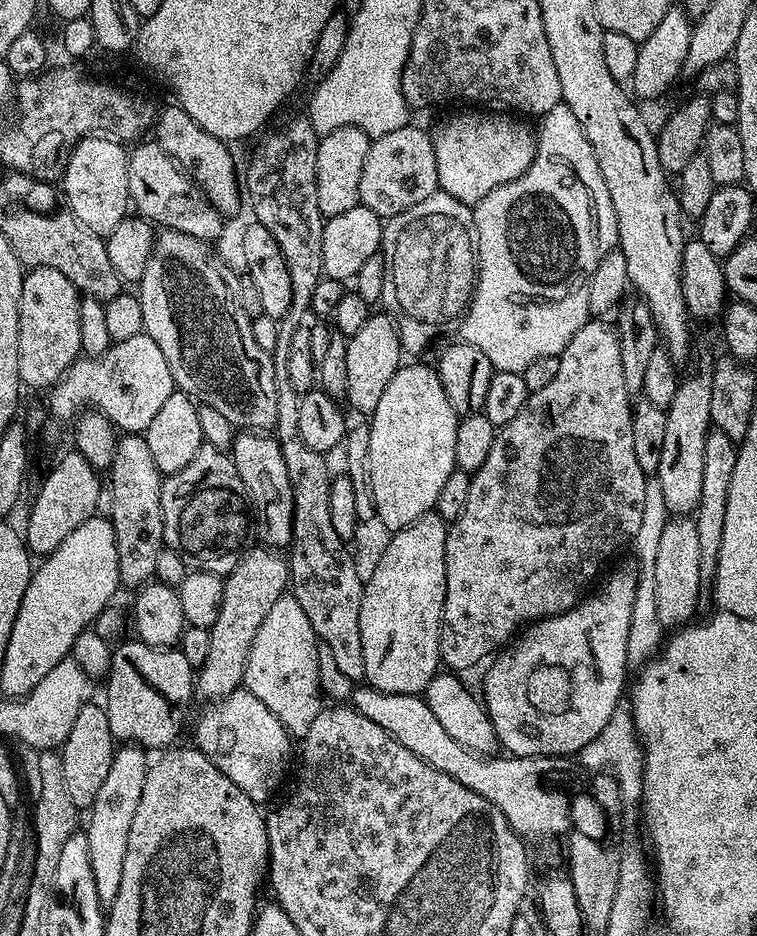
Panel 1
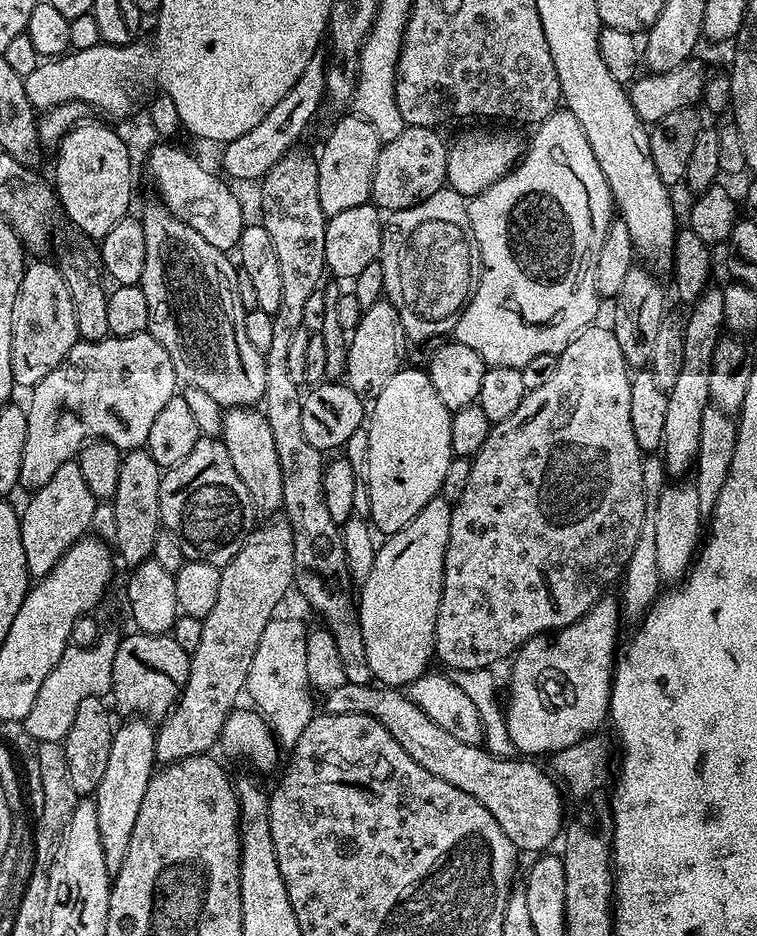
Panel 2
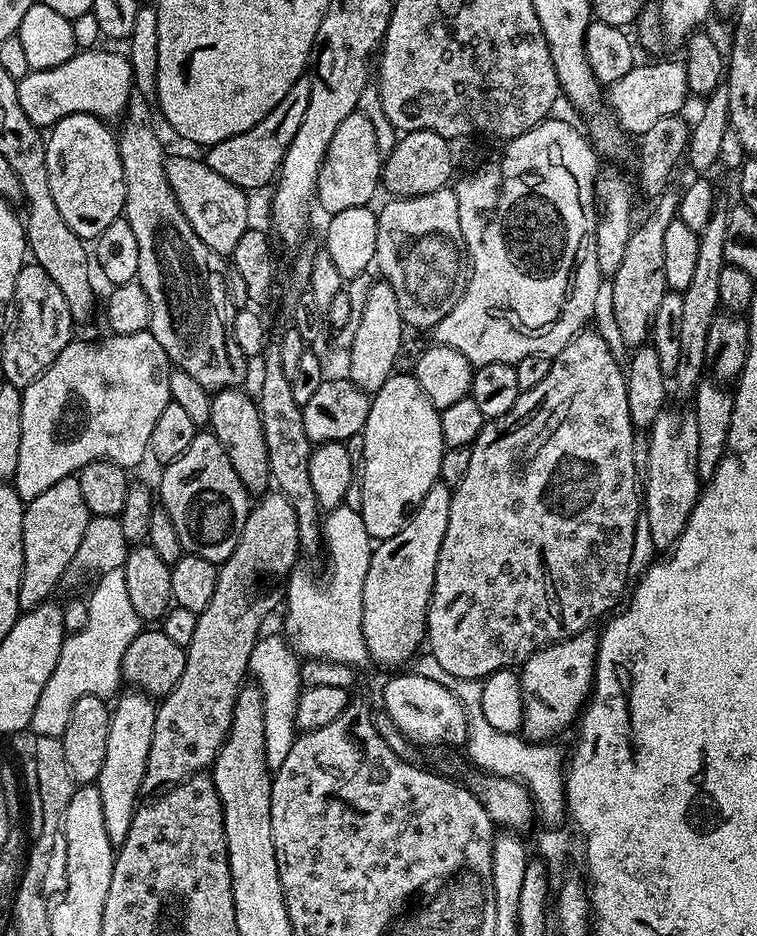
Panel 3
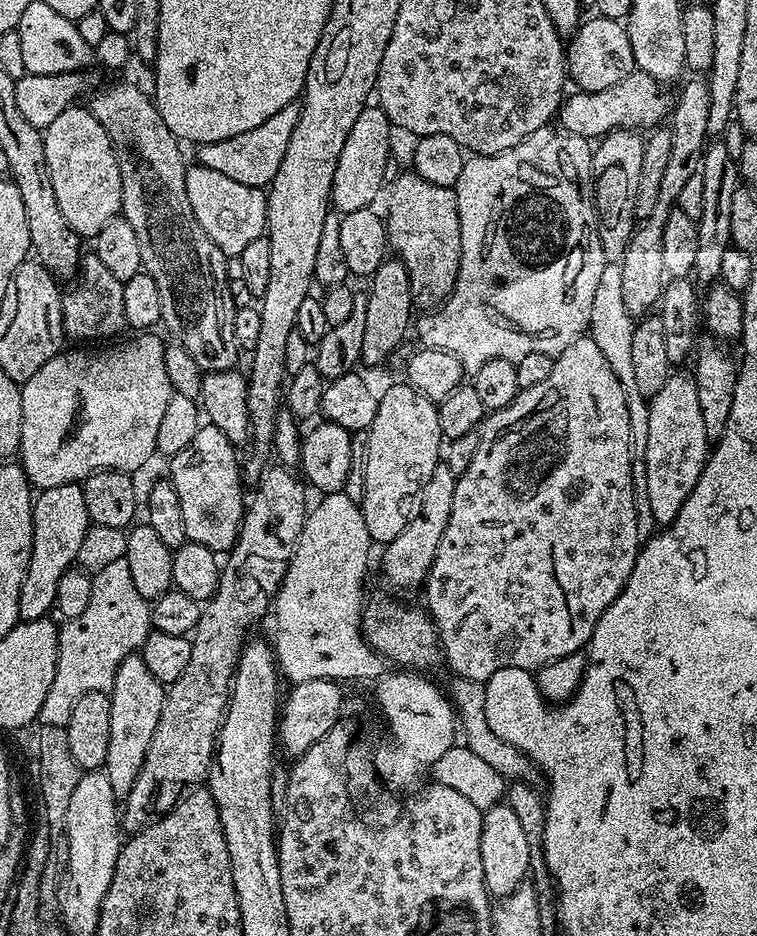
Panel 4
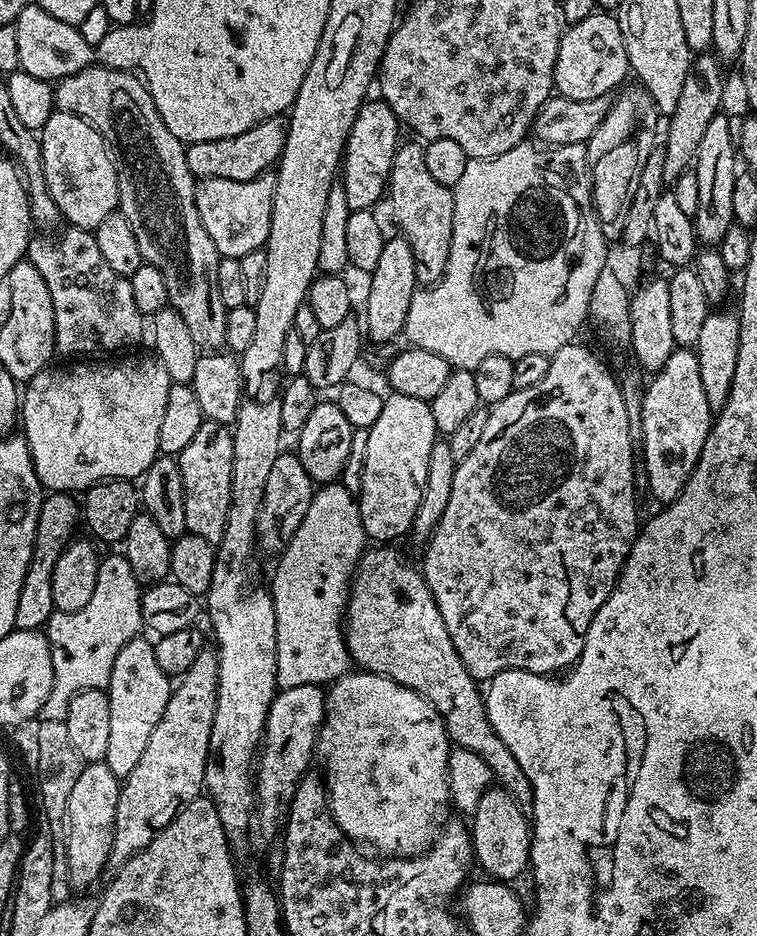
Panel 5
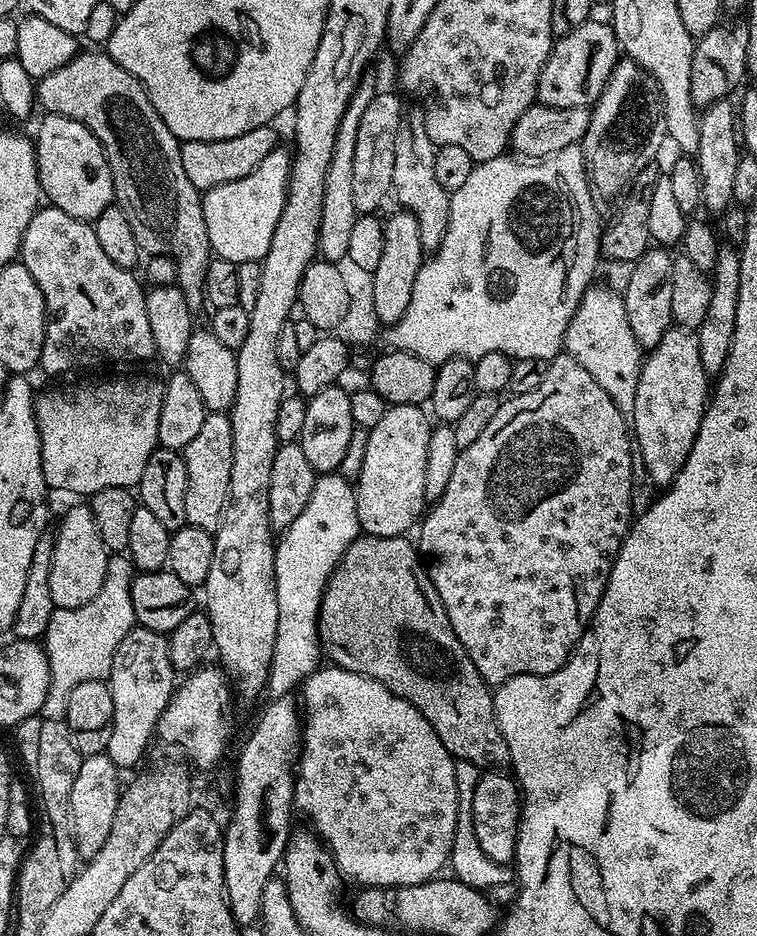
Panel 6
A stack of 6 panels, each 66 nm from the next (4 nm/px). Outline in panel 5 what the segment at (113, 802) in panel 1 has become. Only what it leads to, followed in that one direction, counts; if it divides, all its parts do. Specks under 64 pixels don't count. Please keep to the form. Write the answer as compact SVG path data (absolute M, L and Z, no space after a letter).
M141 634L126 642L114 658L114 670L110 670L110 682L106 689L110 702L110 742L106 746L103 763L108 769L121 778L128 776L150 742L150 734L154 734L154 726L162 718L166 710L166 702L170 702L173 681L158 666L158 654L155 643Z

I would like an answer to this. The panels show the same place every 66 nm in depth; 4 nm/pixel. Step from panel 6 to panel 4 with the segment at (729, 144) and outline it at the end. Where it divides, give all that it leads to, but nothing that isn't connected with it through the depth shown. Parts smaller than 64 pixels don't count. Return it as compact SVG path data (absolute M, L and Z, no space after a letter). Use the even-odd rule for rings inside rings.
M722 142L705 147L702 161L702 218L696 221L698 230L698 258L694 260L694 280L697 285L711 286L720 278L722 258L732 244L730 234L730 202L738 187L738 164ZM704 284L704 285L703 285Z

